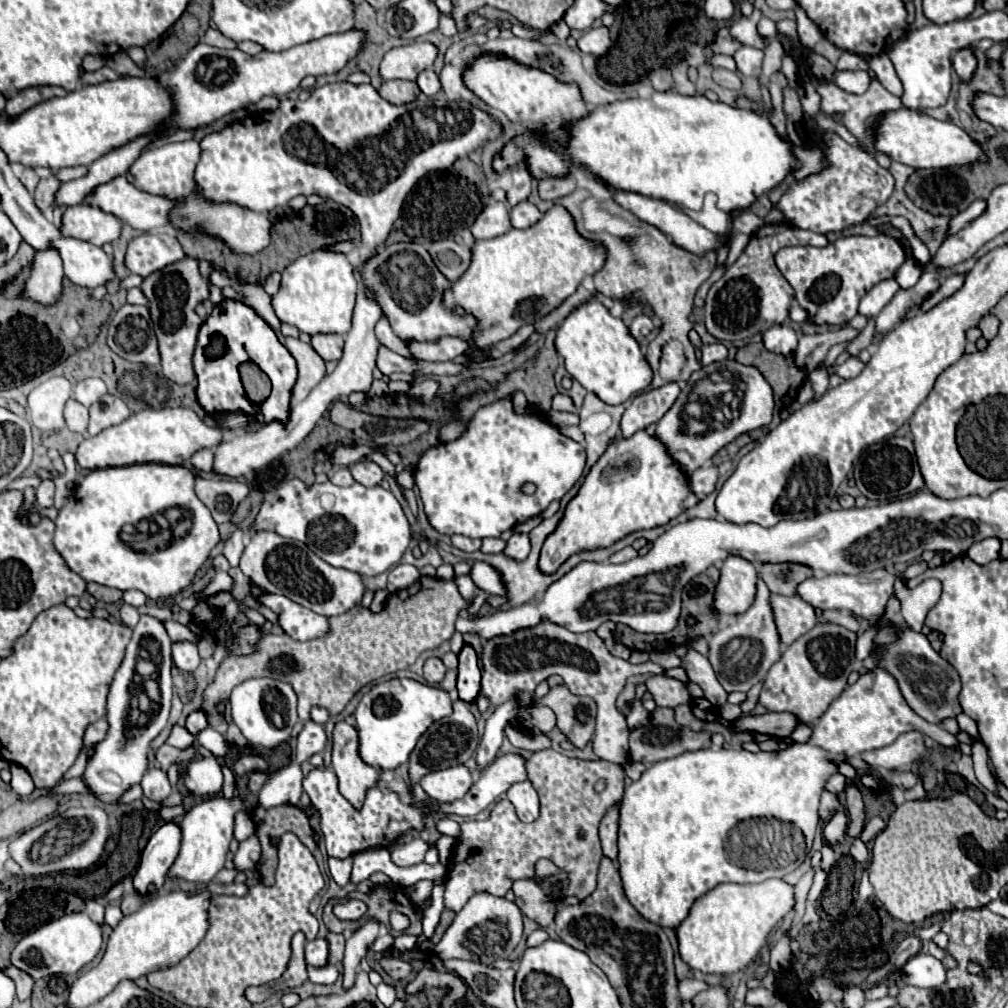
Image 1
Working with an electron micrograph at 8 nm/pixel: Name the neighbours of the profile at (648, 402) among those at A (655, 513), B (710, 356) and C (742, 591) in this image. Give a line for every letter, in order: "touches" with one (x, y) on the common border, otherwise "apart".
A: touches (631, 434)
B: apart
C: apart

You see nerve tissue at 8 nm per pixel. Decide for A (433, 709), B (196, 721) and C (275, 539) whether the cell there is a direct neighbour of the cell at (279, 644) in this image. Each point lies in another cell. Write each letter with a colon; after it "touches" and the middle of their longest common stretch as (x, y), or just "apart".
A: touches (376, 680)
B: touches (205, 715)
C: touches (344, 611)

